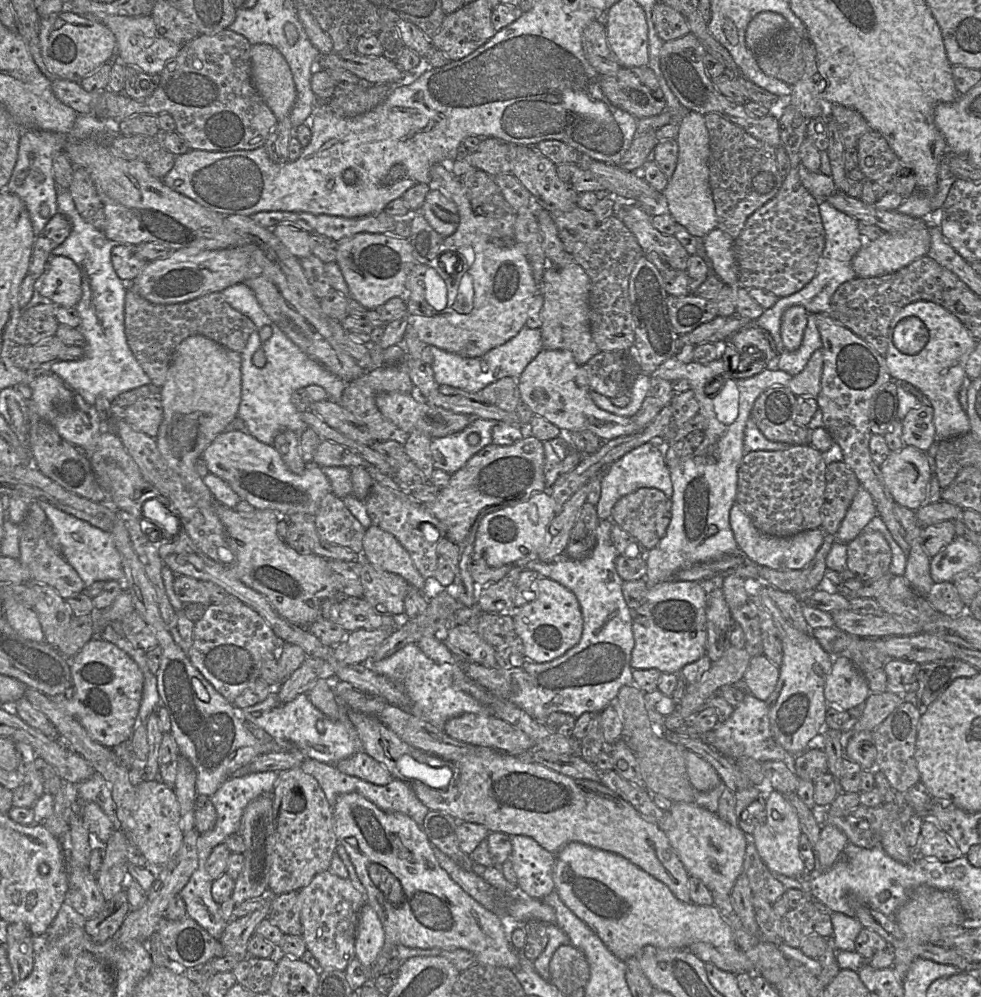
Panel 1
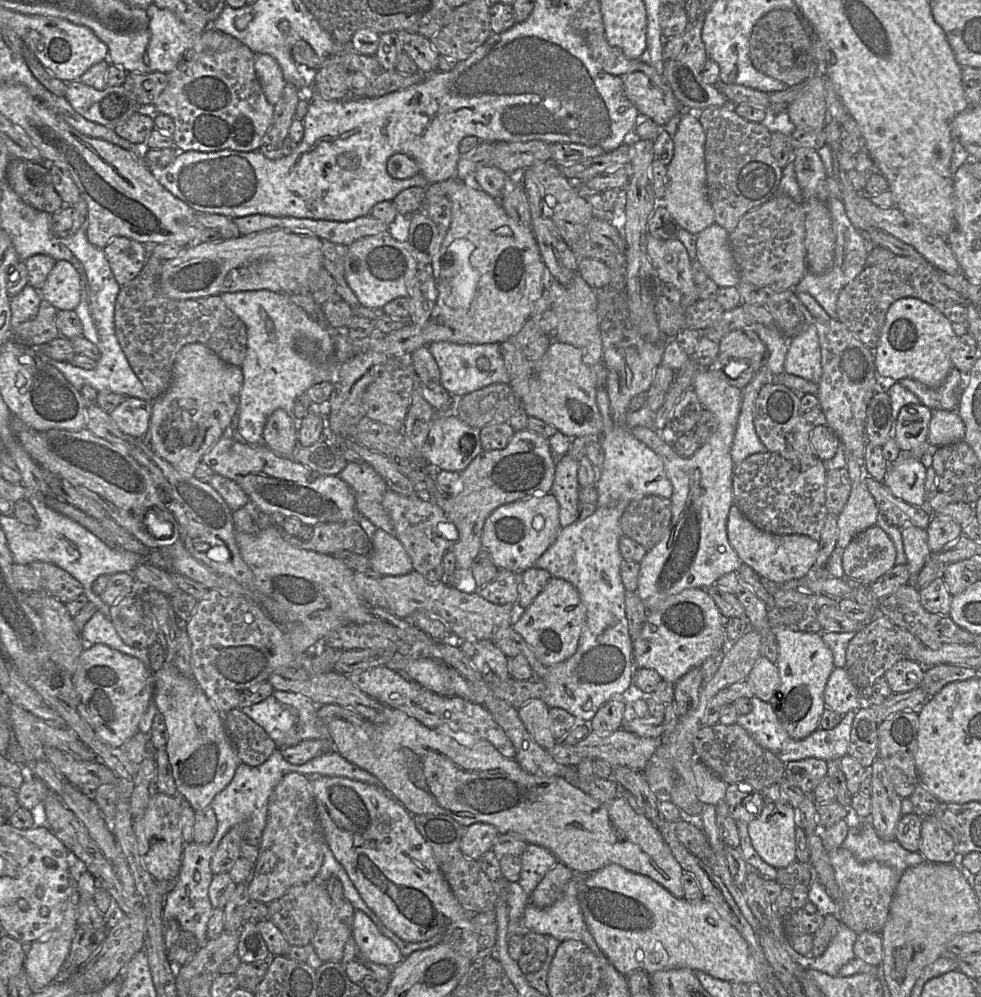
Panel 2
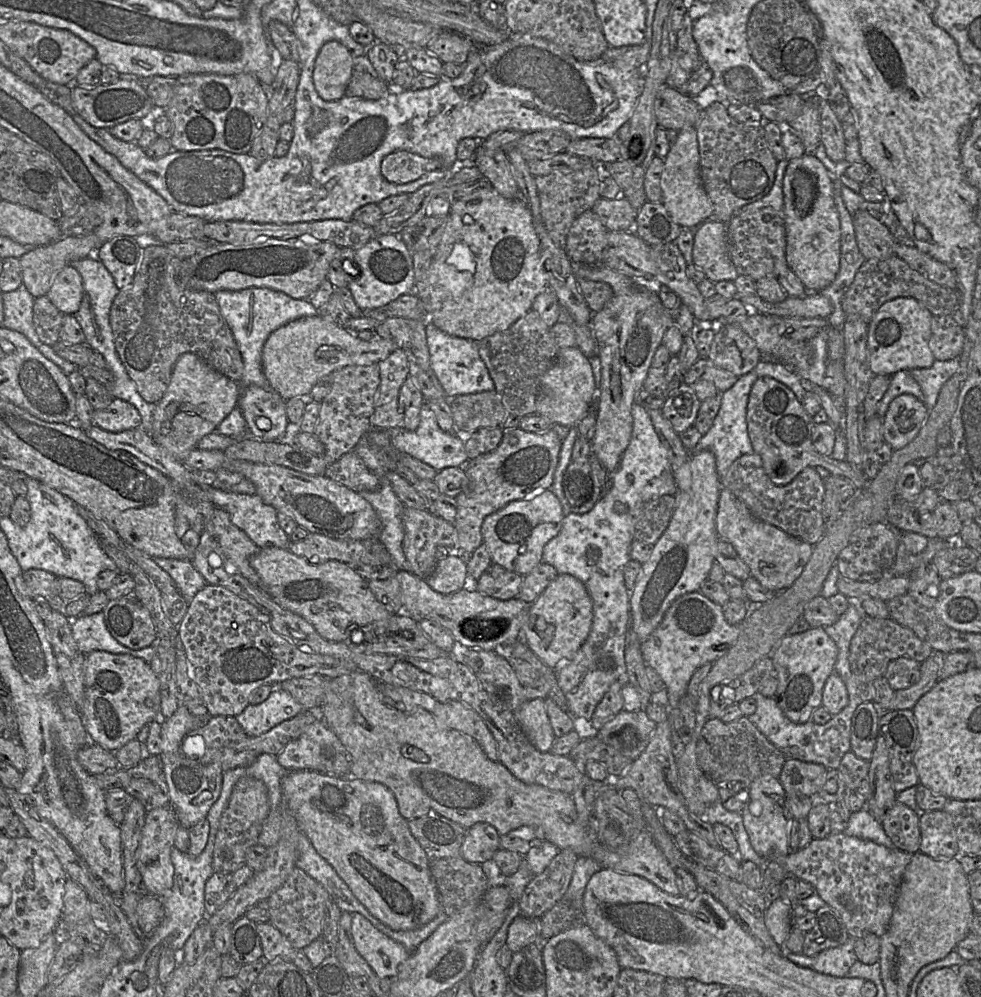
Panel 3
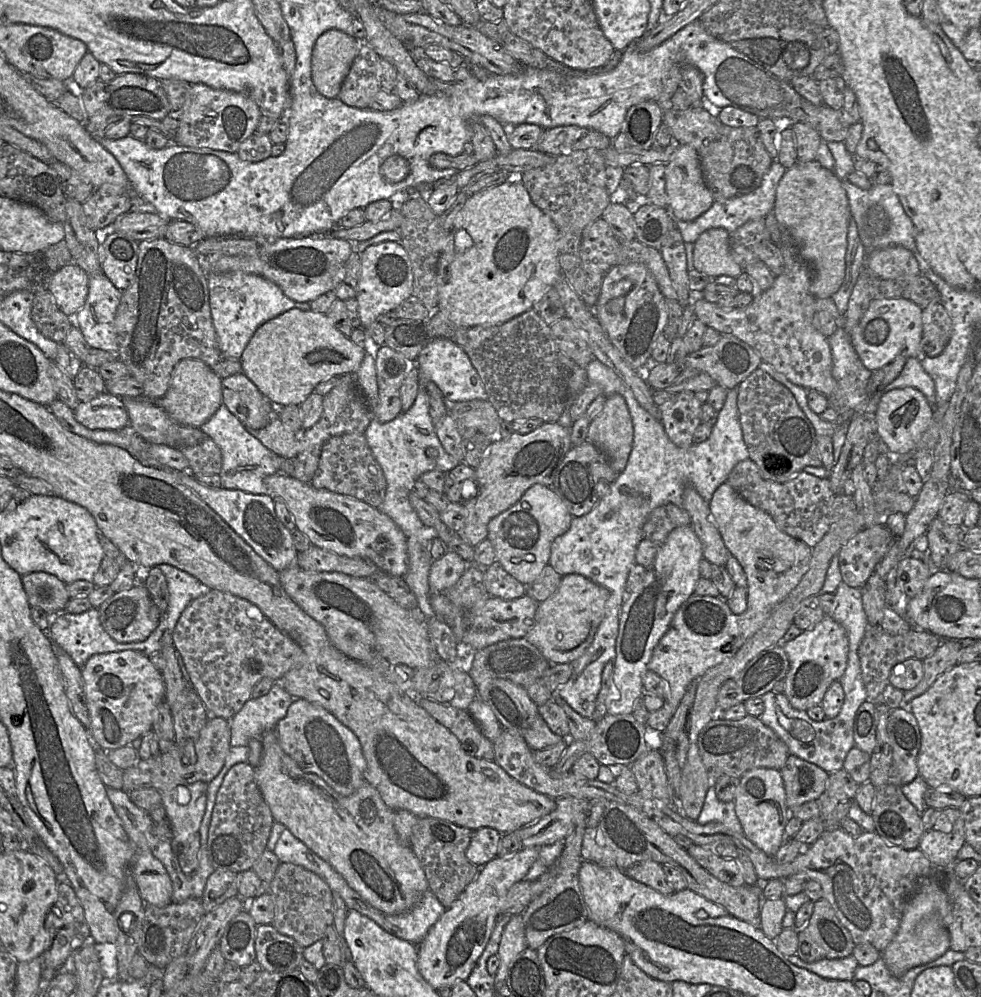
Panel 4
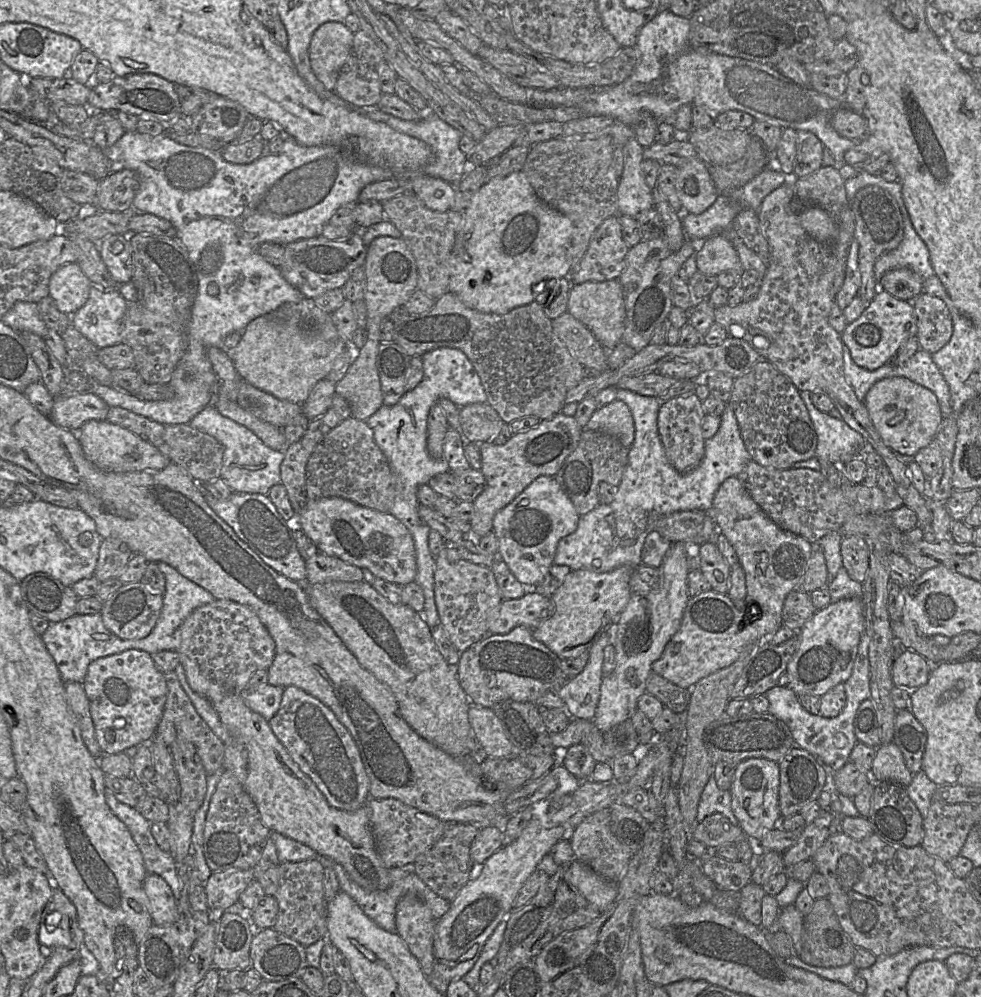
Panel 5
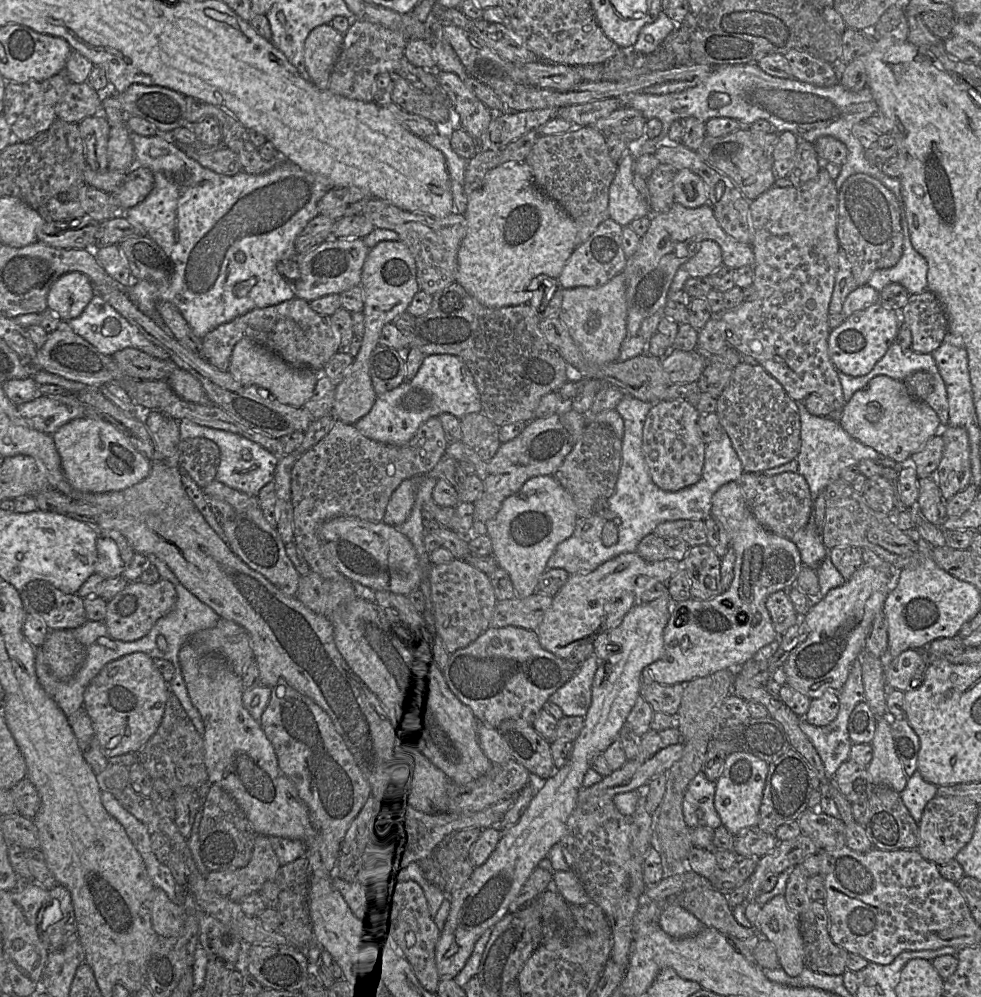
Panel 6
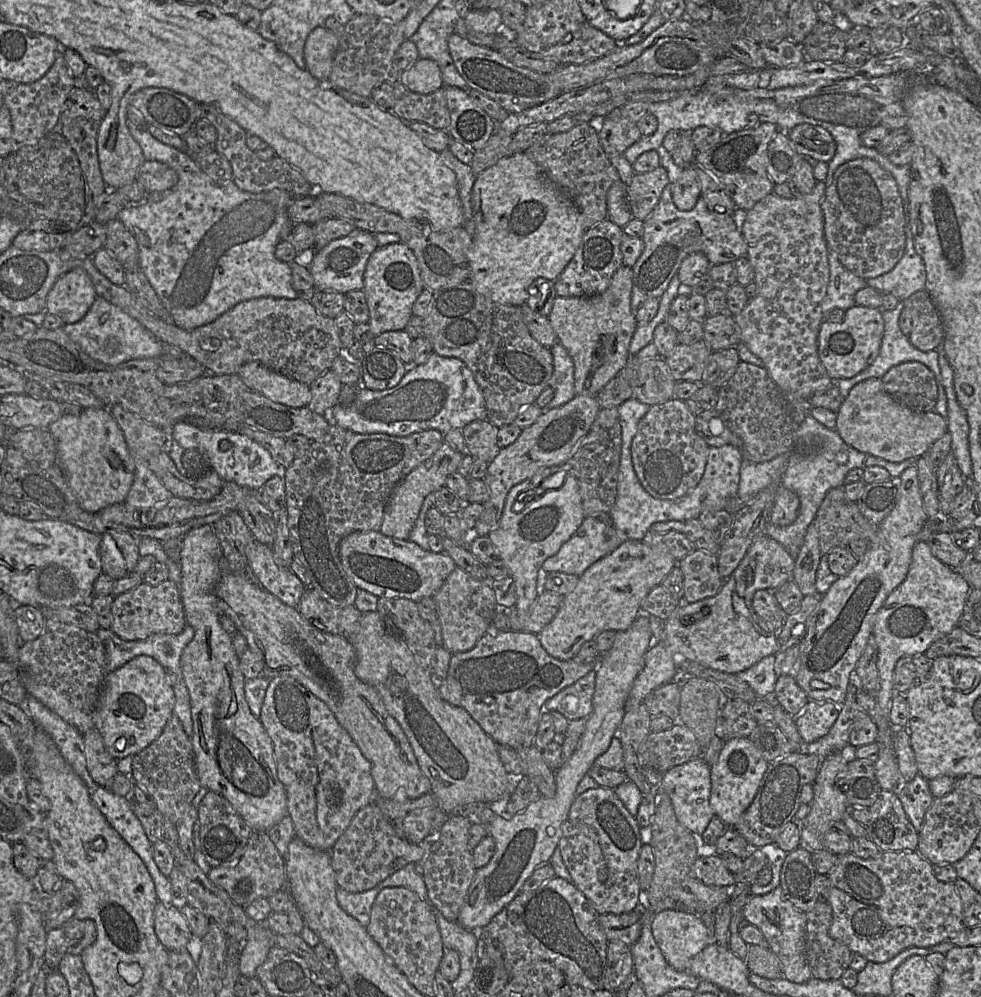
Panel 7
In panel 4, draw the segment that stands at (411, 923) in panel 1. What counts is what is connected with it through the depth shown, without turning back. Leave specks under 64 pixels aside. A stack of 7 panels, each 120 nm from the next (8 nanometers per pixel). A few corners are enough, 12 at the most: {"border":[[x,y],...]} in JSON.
{"border":[[274,730],[254,776],[274,821],[386,914],[428,890],[394,811],[341,796]]}

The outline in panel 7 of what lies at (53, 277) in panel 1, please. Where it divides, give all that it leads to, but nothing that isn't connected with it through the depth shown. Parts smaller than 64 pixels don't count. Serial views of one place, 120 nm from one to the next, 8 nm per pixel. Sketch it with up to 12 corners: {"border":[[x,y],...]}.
{"border":[[85,270],[55,281],[45,311],[73,324],[96,297]]}

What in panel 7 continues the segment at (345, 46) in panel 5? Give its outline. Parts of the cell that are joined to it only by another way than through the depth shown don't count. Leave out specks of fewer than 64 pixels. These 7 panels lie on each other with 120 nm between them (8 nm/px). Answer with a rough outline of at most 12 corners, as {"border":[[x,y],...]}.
{"border":[[323,26],[304,45],[305,69],[328,80],[339,38]]}

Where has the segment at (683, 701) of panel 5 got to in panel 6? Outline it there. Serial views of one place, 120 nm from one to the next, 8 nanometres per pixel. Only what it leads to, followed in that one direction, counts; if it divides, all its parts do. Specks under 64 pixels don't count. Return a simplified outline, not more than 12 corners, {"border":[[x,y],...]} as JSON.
{"border":[[642,684],[639,695],[652,707],[675,717],[684,684]]}

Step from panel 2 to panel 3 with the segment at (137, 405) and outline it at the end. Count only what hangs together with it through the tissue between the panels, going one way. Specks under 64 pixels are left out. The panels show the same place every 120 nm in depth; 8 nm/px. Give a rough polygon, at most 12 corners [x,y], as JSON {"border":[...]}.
{"border":[[114,398],[92,424],[117,433],[138,428],[135,406]]}

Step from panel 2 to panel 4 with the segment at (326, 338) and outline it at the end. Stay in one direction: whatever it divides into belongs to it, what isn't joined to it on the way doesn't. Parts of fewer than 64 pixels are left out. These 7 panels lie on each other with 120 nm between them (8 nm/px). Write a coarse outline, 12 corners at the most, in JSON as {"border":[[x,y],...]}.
{"border":[[241,271],[207,274],[221,353],[240,360],[259,326],[309,302]]}

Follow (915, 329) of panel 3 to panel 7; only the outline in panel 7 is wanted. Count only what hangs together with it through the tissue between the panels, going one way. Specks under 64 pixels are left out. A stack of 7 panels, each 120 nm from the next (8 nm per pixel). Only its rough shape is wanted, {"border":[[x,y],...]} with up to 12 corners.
{"border":[[855,305],[823,321],[819,358],[832,380],[852,378],[877,358],[878,308]]}

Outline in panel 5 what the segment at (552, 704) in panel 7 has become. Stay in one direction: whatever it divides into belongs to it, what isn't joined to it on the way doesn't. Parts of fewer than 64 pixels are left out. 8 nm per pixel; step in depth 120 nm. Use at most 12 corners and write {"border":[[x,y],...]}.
{"border":[[615,622],[588,649],[584,669],[558,690],[571,718],[593,720],[604,649]]}

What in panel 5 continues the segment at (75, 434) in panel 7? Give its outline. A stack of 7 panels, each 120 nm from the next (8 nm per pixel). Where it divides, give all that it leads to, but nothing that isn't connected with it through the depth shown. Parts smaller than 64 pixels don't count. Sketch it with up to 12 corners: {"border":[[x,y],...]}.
{"border":[[107,420],[75,433],[104,471],[160,471],[171,462],[153,444]]}

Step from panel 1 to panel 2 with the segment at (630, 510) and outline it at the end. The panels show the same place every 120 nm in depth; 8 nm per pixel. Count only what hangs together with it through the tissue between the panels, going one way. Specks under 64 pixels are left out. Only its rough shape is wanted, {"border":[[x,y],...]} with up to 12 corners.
{"border":[[670,499],[633,500],[622,534],[650,550],[664,536]]}

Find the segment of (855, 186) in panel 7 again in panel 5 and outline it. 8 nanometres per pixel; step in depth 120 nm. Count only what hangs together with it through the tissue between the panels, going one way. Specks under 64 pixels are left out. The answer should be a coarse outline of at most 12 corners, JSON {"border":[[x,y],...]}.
{"border":[[877,185],[849,203],[859,243],[858,296],[879,292],[874,266],[904,236],[896,199]]}

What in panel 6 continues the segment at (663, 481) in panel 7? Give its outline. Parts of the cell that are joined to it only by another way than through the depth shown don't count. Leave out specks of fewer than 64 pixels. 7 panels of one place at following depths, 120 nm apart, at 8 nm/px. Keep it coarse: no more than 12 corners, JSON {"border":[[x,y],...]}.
{"border":[[686,399],[656,402],[642,451],[653,482],[701,478],[706,444]]}

